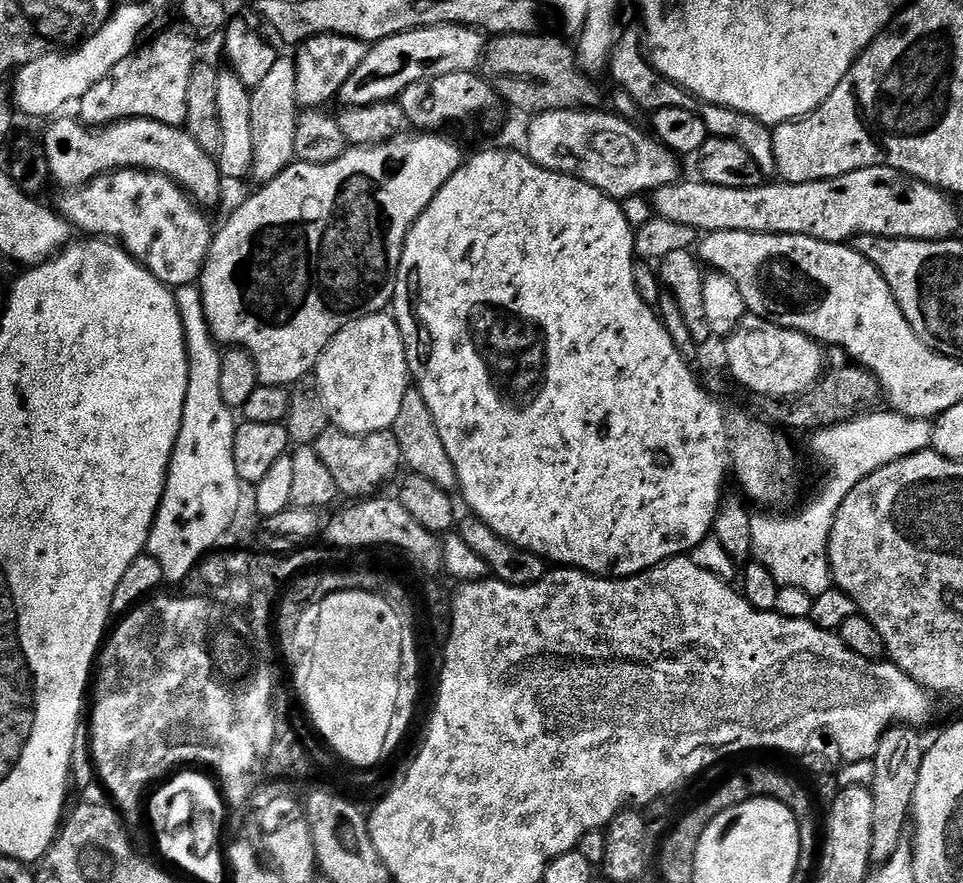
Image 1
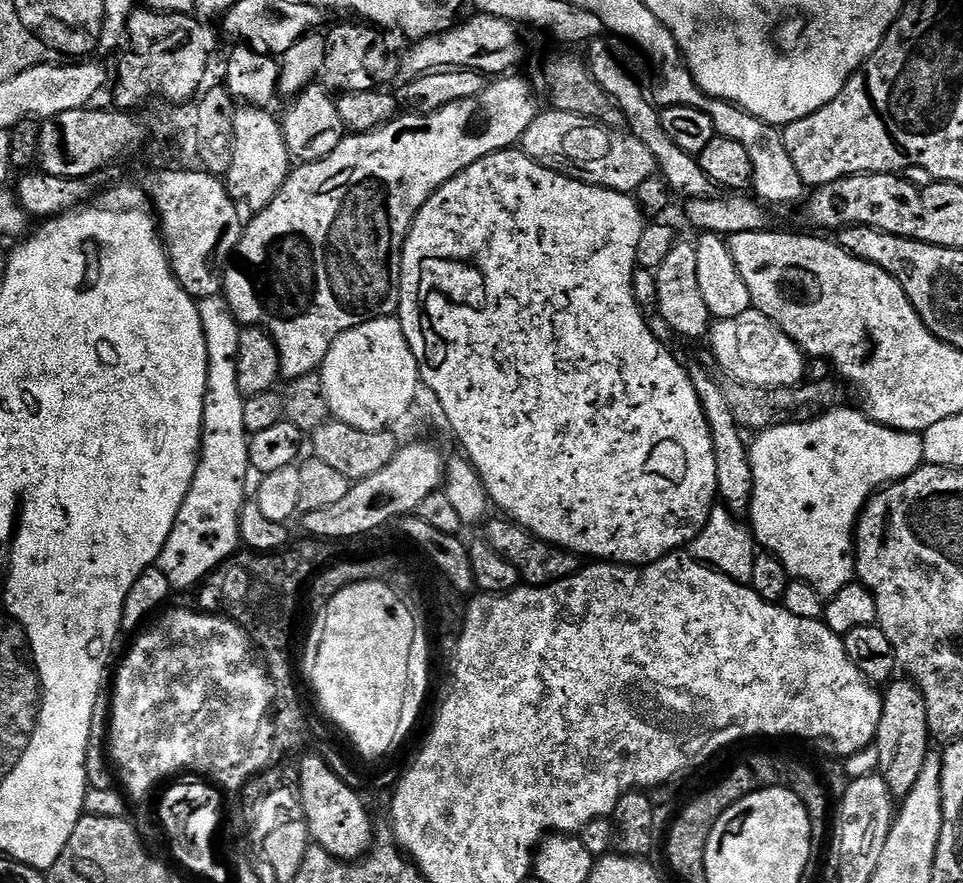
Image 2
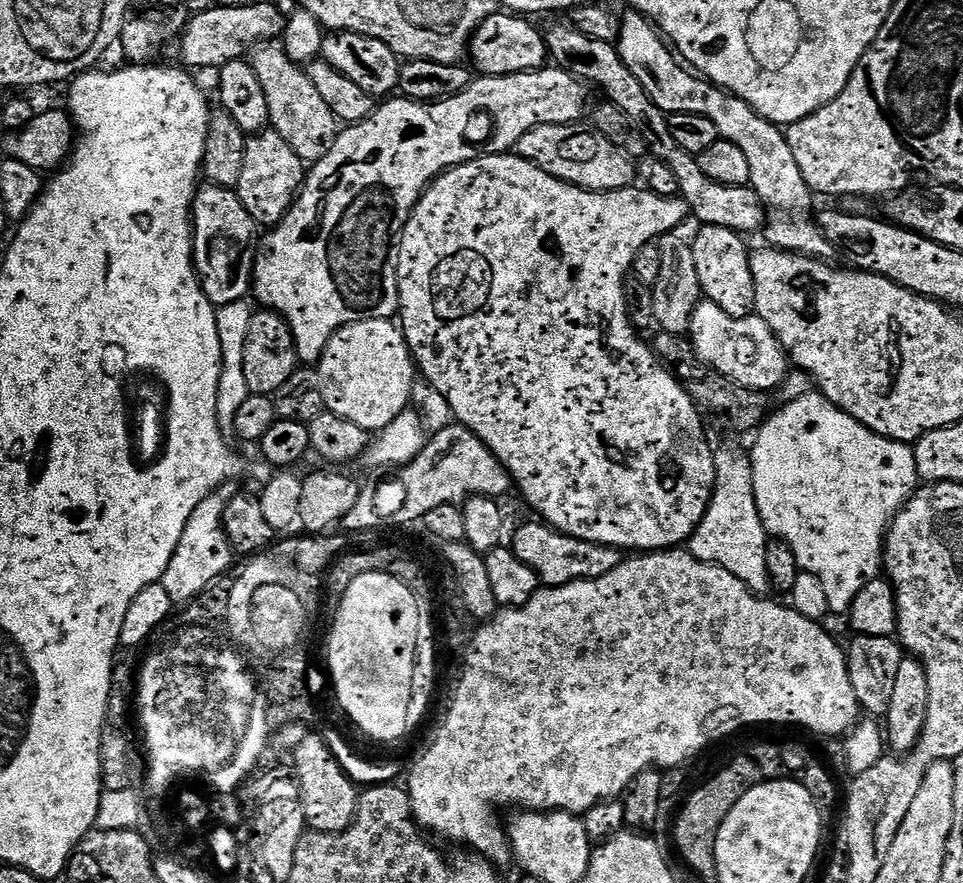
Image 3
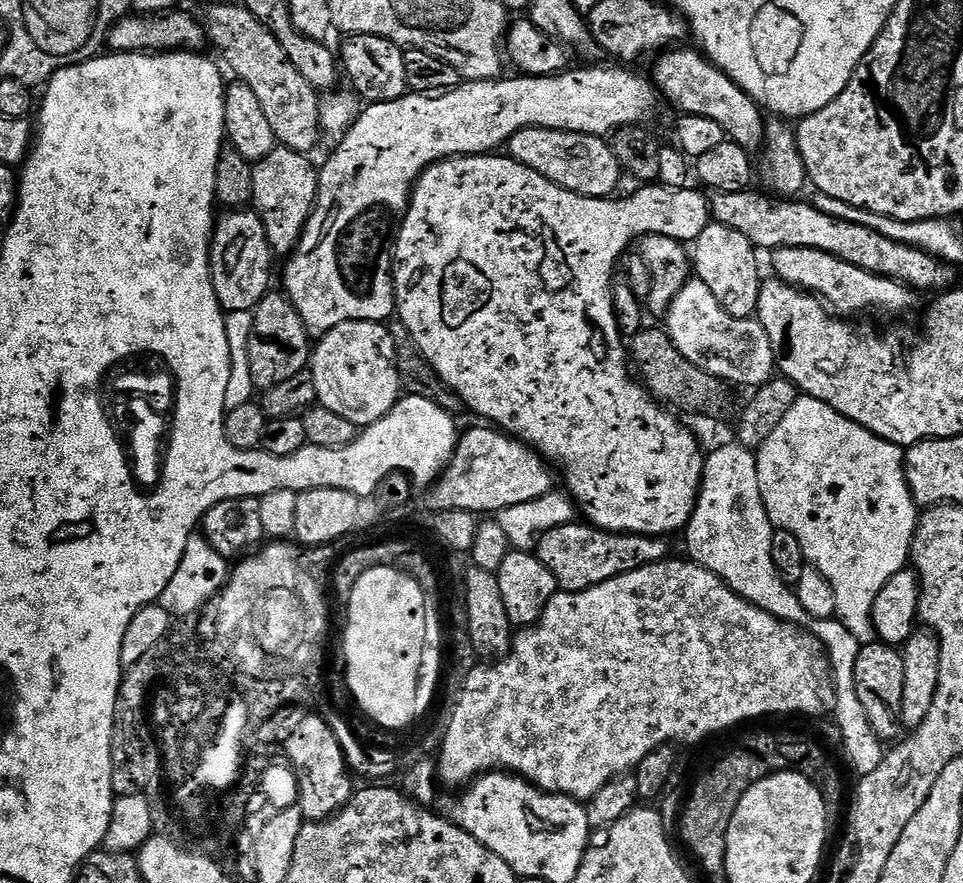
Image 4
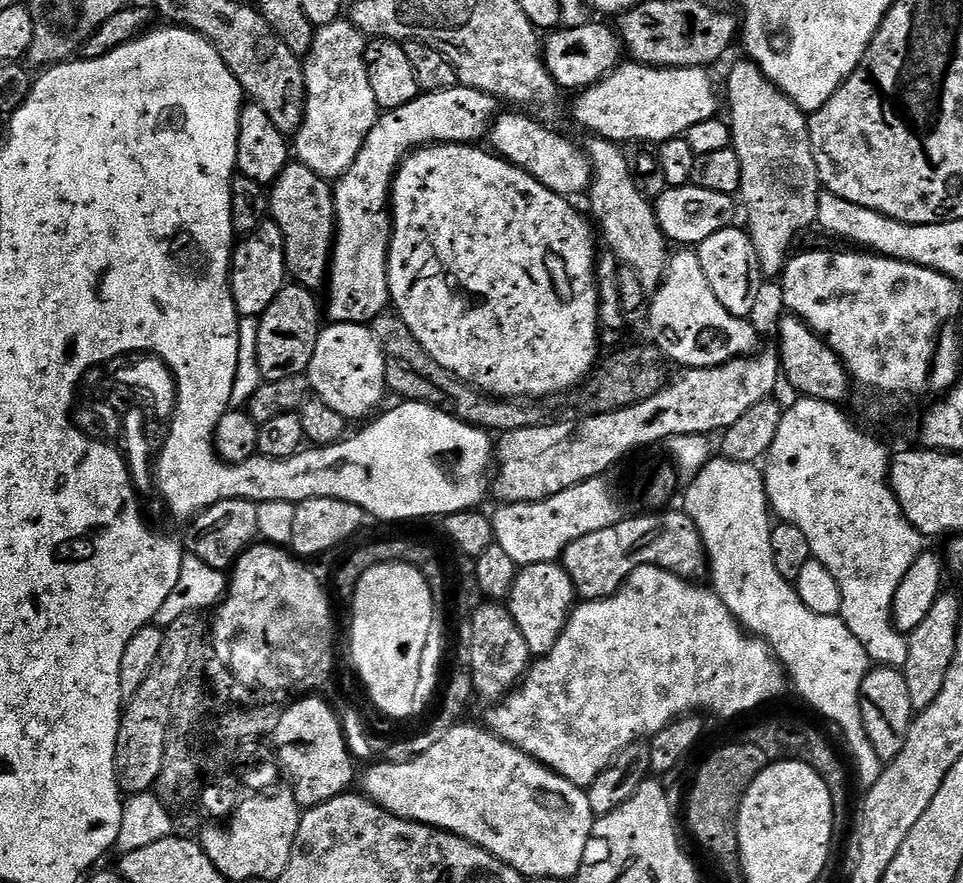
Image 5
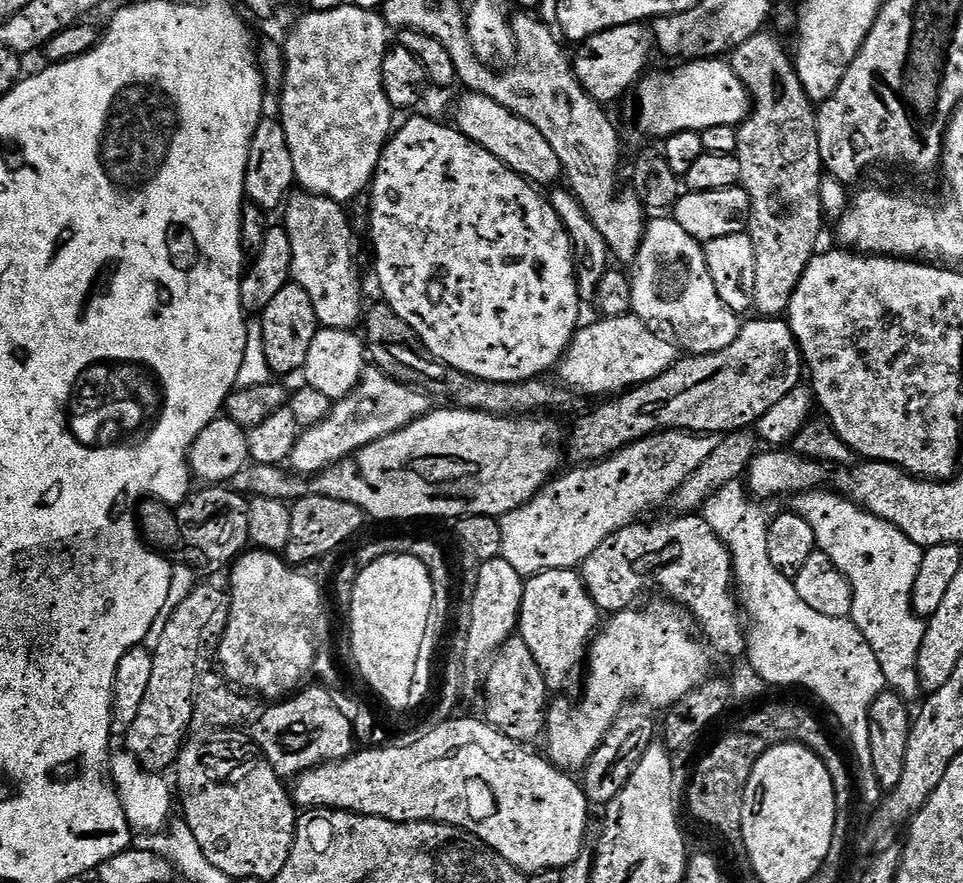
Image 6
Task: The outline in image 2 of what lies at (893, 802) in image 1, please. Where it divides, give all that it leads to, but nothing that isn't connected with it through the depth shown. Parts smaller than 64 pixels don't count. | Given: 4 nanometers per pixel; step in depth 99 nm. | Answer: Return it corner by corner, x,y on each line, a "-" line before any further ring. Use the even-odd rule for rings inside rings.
911,678
900,679
893,679
883,689
882,722
878,722
878,734
874,741
874,746
880,752
879,771
896,798
907,796
914,782
918,782
918,774
922,774
922,762
926,762
930,751
926,698

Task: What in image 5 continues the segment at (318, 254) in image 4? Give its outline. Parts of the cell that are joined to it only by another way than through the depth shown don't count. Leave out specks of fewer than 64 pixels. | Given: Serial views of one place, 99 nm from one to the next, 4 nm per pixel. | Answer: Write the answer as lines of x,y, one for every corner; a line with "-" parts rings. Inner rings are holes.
635,62
621,63
597,84
583,89
572,108
572,116
599,139
611,140
621,146
643,142
659,146
663,140
684,136
690,126
713,119
722,108
716,88
708,77
707,67
663,68
-
457,86
450,90
438,90
437,92
425,92
419,96
415,96
410,102
406,102
406,106
398,106
397,108
385,111
376,117
376,125
370,130
370,134
366,138
366,142
362,146
362,150
358,154
358,158
354,158
354,162
335,181
334,195
336,197
336,234
332,246
332,258
330,267
326,273
326,289
328,288
328,310
326,306
326,316
331,323
334,324
363,324
371,325
372,319
378,314
386,311
390,304
388,294
388,248
392,244
392,214
390,211
390,197
392,194
392,179
395,178
400,164
404,161
404,157
410,152
416,151
417,148
423,148
430,144
471,144
475,145
480,139
489,135
490,129
498,115
498,101
495,96
486,94
482,90
474,90

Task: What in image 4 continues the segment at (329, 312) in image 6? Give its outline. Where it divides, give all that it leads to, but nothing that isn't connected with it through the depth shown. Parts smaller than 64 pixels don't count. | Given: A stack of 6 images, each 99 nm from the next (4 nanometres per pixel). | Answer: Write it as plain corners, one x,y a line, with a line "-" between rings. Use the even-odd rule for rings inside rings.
278,146
266,158
252,164
251,207
266,230
268,245
277,257
287,257
296,248
312,213
318,190
318,168
307,155

